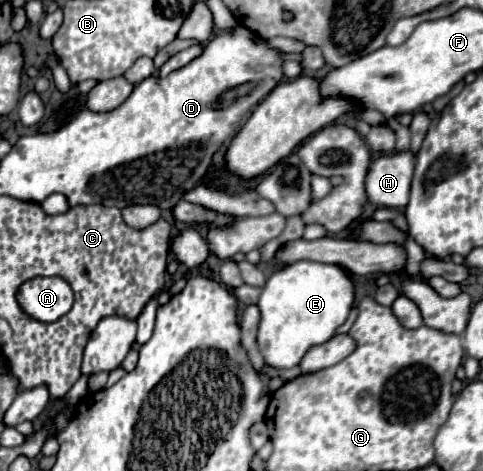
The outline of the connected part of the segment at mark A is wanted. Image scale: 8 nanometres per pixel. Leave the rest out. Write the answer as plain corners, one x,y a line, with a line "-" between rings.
58,276
32,278
18,288
18,306
38,322
56,322
74,304
72,288

